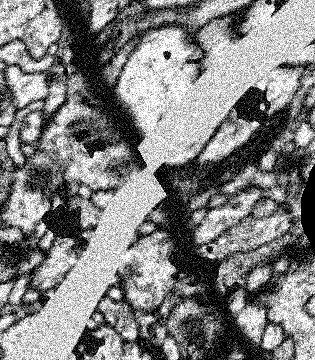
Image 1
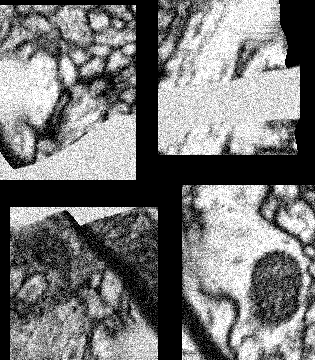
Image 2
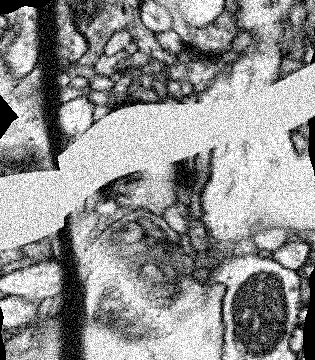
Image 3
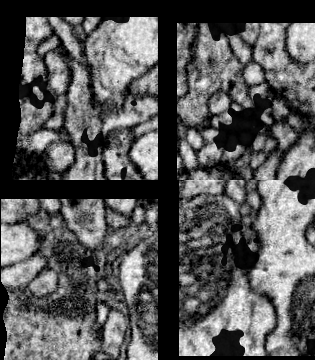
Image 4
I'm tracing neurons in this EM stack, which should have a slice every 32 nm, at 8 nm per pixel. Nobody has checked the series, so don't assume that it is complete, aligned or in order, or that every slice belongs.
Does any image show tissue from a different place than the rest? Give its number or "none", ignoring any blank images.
1

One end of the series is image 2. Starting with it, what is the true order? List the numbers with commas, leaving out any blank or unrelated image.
2, 4, 3

